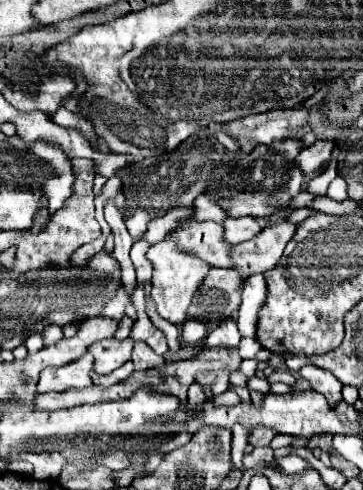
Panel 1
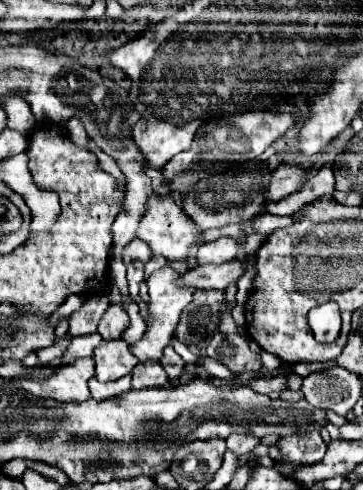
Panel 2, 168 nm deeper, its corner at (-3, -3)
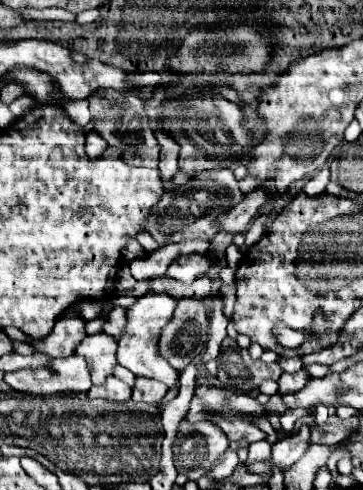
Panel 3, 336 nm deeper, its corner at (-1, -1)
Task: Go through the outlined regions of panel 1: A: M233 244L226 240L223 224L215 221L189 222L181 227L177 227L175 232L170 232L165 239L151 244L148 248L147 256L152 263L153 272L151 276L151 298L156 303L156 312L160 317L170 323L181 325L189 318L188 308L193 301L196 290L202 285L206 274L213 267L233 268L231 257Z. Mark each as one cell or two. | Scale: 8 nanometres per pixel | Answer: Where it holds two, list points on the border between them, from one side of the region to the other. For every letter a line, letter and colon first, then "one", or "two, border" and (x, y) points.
A: two, border (175, 232), (176, 244), (180, 249), (198, 255), (212, 267)

